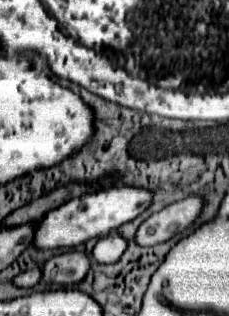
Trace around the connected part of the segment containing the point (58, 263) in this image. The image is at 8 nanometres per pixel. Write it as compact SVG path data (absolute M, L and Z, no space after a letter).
M70 250L52 256L44 266L42 266L42 278L44 282L54 282L54 284L78 284L90 270L90 256L86 252Z

